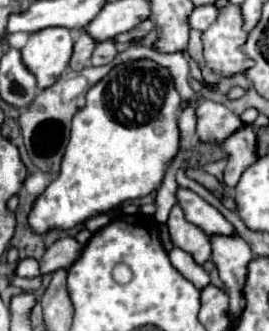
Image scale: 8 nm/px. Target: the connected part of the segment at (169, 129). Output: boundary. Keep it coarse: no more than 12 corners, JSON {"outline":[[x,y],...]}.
{"outline":[[152,59],[86,93],[34,233],[146,197],[180,151]]}

